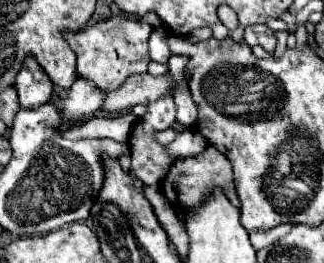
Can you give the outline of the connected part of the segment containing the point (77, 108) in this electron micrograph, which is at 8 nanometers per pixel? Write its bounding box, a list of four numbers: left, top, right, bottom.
[62,78,106,118]

